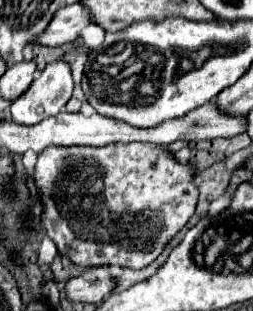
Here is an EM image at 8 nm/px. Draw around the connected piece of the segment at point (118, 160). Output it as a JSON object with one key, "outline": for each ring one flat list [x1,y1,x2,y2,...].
{"outline":[[117,142,99,148,45,148,45,152,39,152,37,156,33,184,35,196,43,206,43,228,55,242,61,256,83,268,105,264,121,268,145,268,169,246,175,234,193,216,199,196,193,176,195,170,191,168,191,164,177,162,175,156,163,146]]}

